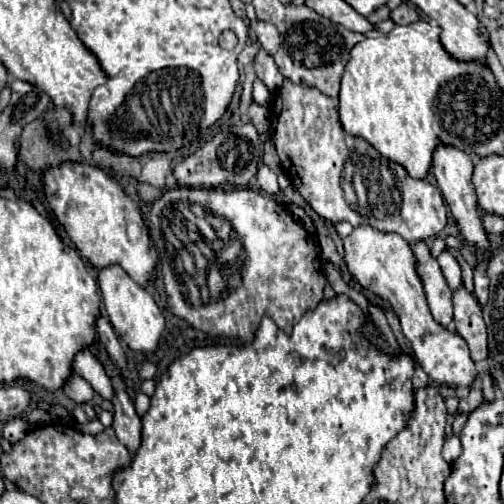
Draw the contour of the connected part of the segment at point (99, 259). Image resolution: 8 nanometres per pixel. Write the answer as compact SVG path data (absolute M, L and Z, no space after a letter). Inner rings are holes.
M64 162L58 168L42 174L46 200L54 210L58 222L68 232L78 252L98 270L120 264L124 272L140 286L154 282L154 270L158 266L156 246L150 238L146 220L138 202L134 202L120 184L104 170L92 168L80 162Z

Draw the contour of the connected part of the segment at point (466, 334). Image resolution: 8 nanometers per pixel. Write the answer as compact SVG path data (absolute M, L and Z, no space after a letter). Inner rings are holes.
M464 286L454 292L454 328L466 340L474 362L488 356L486 324L482 320L480 304L464 290Z

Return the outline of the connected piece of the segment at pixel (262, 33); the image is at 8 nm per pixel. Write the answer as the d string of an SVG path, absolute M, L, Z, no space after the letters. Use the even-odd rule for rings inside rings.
M258 22L258 26L256 26L256 38L258 38L262 50L266 54L270 54L270 56L274 56L276 48L280 48L280 34L278 34L274 24Z

